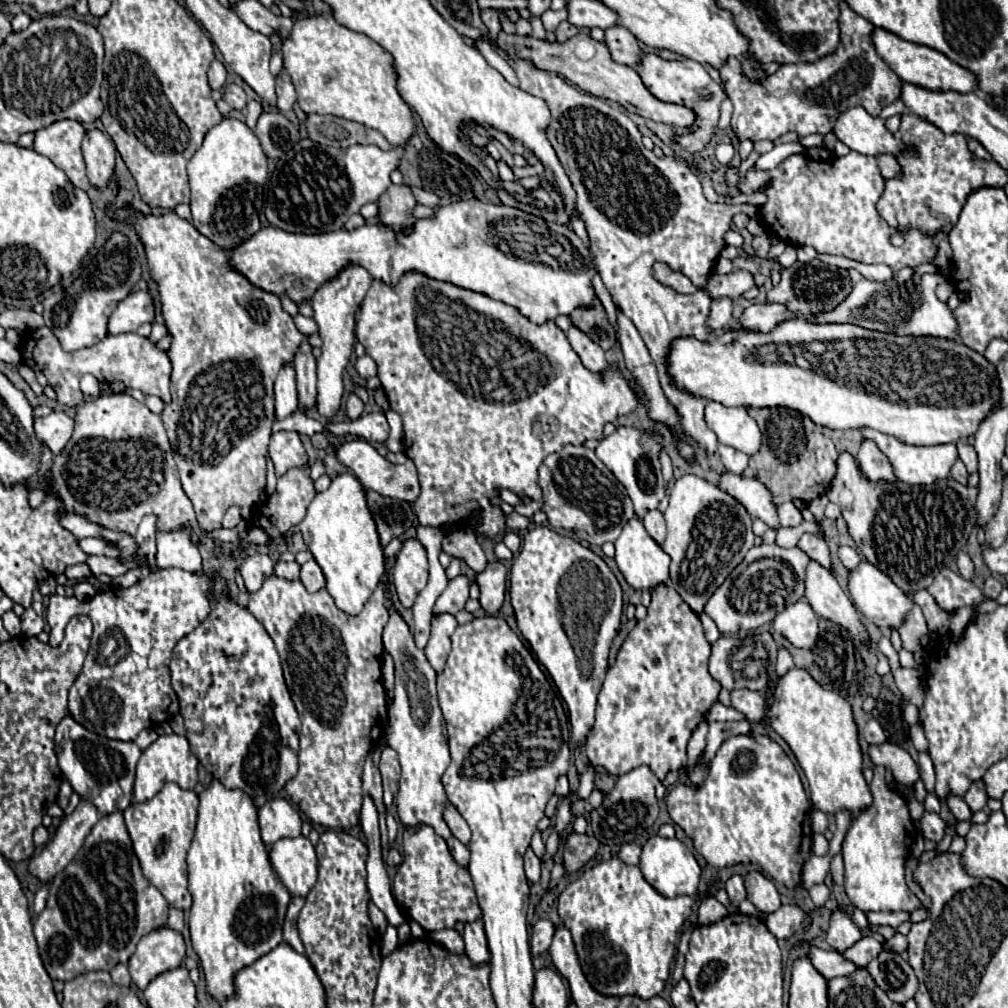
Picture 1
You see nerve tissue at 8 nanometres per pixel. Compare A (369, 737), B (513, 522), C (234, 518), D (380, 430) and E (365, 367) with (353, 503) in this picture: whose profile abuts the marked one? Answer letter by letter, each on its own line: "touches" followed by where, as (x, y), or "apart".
A: touches (363, 605)
B: apart
C: apart
D: apart
E: apart

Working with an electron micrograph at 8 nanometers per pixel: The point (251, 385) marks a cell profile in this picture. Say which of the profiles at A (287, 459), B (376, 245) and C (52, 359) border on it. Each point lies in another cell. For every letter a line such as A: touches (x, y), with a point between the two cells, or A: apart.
A: touches (268, 443)
B: touches (246, 278)
C: touches (170, 378)

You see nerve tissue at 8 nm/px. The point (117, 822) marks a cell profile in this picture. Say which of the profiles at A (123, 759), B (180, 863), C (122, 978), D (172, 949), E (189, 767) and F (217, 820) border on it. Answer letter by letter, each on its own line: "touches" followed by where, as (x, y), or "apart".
A: touches (111, 813)
B: touches (139, 863)
C: touches (118, 964)
D: touches (141, 938)
E: apart
F: apart

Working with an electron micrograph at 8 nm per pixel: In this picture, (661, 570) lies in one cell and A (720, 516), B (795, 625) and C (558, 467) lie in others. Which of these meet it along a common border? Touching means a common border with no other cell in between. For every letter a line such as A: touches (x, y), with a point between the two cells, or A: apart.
A: touches (669, 558)
B: apart
C: touches (623, 527)

